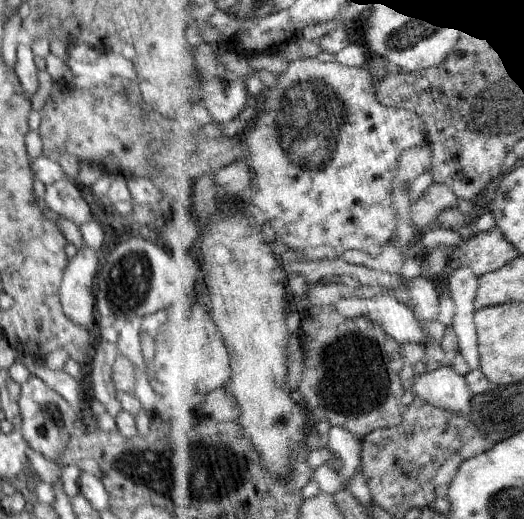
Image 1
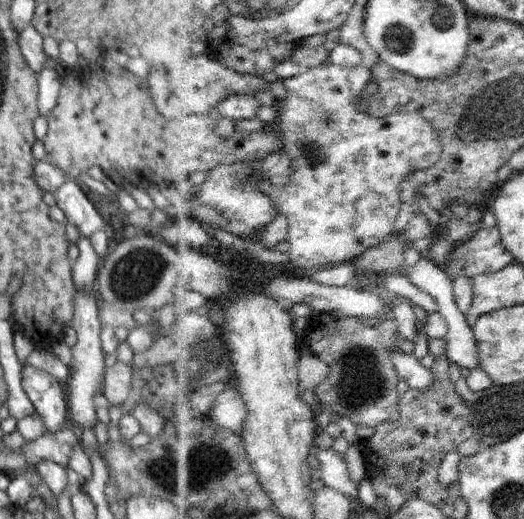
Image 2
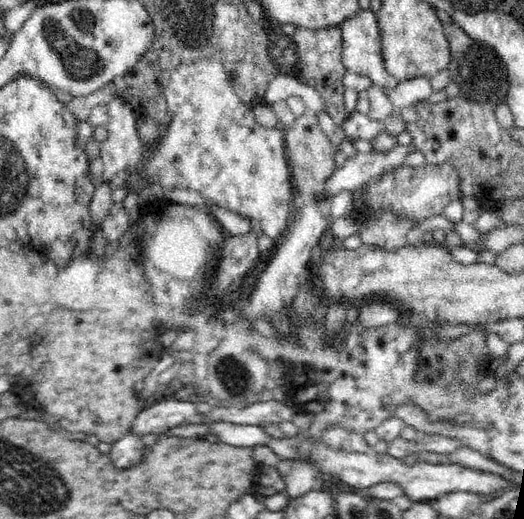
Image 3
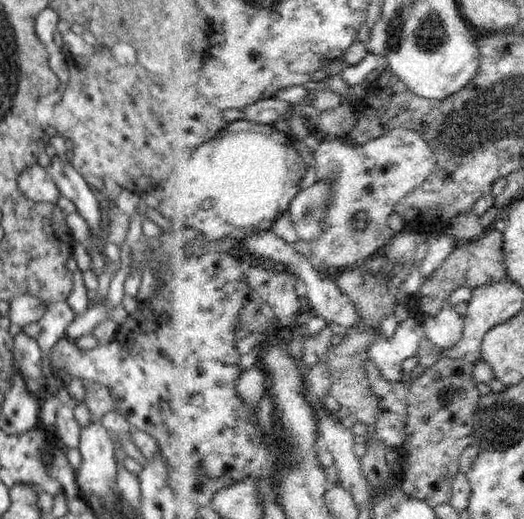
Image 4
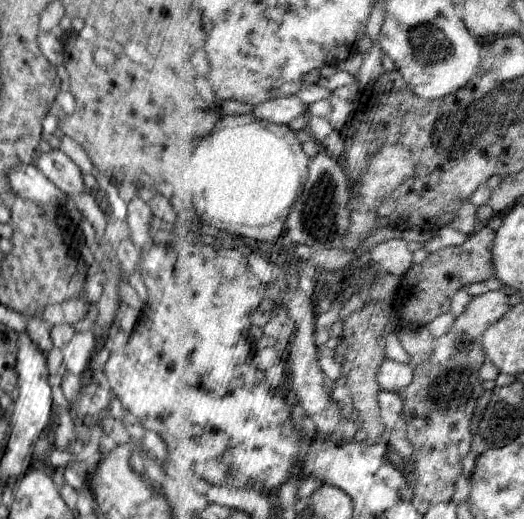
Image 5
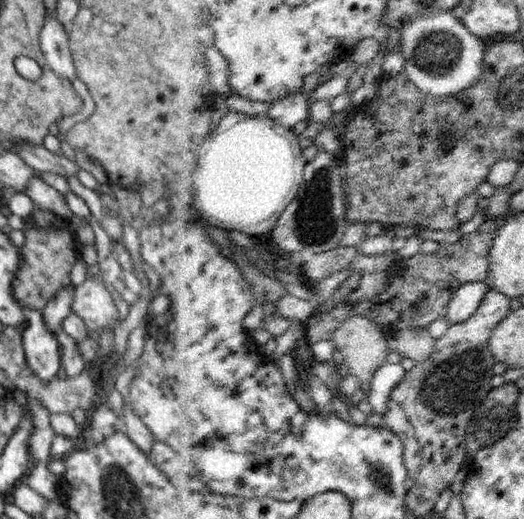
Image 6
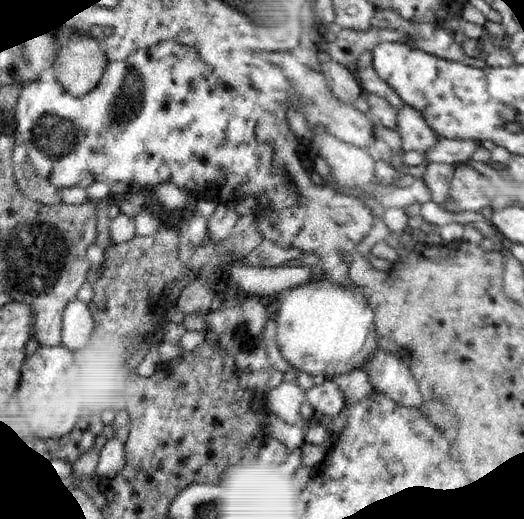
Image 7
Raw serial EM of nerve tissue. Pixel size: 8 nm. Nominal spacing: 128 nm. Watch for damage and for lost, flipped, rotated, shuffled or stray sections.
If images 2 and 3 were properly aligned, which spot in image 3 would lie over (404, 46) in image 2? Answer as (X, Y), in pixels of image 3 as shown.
(97, 63)

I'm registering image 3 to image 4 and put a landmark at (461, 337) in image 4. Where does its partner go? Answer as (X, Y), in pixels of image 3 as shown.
(387, 93)

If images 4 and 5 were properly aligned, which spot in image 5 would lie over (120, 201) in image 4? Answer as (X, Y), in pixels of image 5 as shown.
(121, 200)

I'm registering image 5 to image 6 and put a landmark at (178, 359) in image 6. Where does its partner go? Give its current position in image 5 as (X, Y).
(179, 356)

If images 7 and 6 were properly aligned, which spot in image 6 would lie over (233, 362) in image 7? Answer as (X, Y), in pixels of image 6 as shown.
(337, 192)

